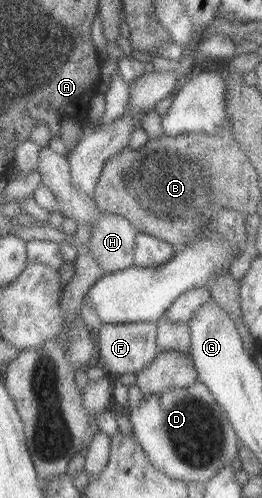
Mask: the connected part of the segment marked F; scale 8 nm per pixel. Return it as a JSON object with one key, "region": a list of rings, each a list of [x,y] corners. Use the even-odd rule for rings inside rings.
{"region":[[[136,322],[126,324],[101,324],[94,335],[94,343],[98,348],[98,363],[102,369],[112,376],[136,374],[140,368],[157,354],[155,347],[156,322]]]}

